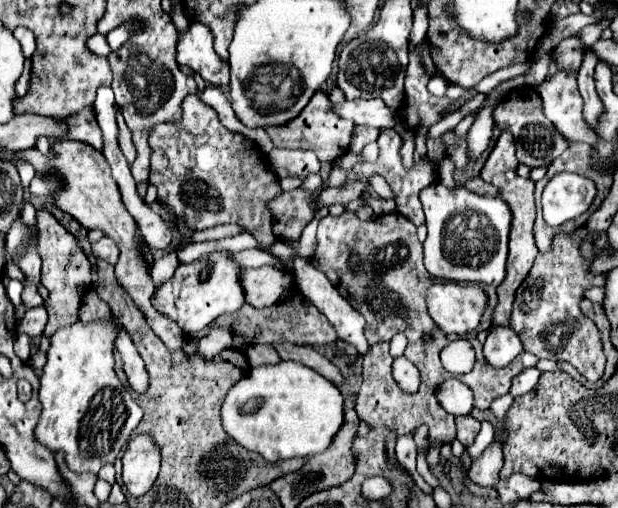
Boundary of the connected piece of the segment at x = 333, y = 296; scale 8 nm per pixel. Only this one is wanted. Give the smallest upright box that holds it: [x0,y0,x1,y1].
[293,257,369,354]

